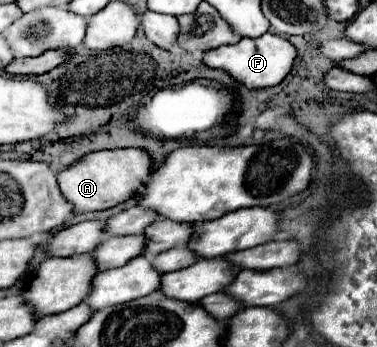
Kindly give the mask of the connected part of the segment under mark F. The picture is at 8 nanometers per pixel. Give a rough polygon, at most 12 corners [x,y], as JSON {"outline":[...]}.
{"outline":[[265,33],[205,51],[247,89],[279,85],[297,51]]}

